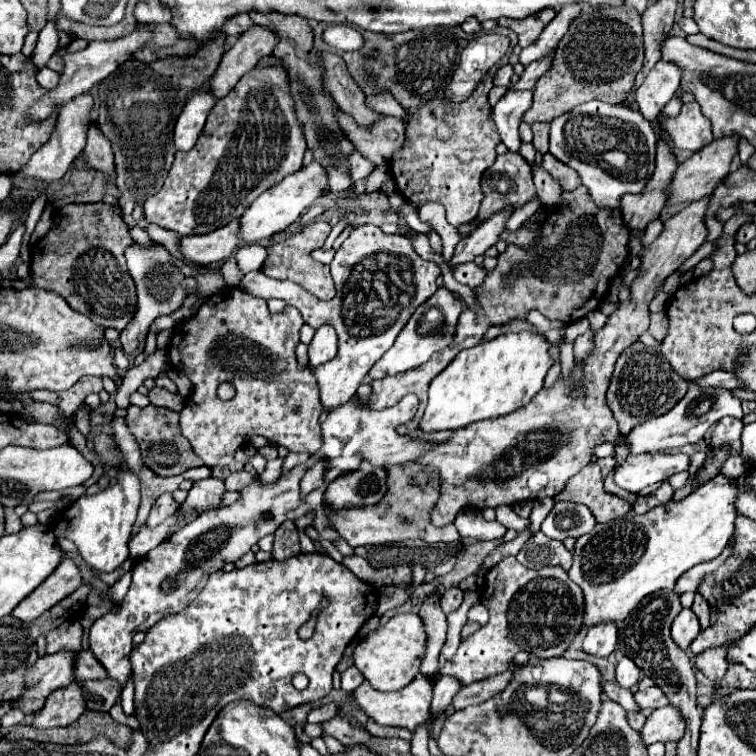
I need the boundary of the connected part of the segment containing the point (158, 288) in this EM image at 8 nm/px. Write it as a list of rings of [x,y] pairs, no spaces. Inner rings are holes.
[[[132,243],[126,249],[126,261],[128,261],[128,271],[136,283],[138,307],[136,307],[134,319],[120,333],[120,345],[128,357],[136,357],[144,349],[150,323],[158,315],[168,315],[168,313],[174,313],[176,309],[180,309],[184,299],[190,295],[190,289],[184,287],[186,275],[174,265],[170,251],[160,243],[154,243],[154,245]]]

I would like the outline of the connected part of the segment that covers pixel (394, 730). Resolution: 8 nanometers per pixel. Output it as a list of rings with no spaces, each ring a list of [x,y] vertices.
[[[368,719],[368,723],[366,723],[366,731],[370,735],[374,735],[374,737],[402,737],[406,741],[412,739],[412,733],[410,731],[400,729],[400,727],[382,727],[382,725],[374,723],[372,719]]]

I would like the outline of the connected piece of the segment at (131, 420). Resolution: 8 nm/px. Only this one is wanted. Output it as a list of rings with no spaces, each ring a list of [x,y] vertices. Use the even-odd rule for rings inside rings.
[[[130,405],[128,407],[128,427],[134,433],[140,449],[142,449],[142,461],[146,467],[150,467],[154,473],[158,473],[160,477],[172,477],[172,475],[180,475],[190,467],[200,467],[202,461],[194,455],[188,439],[180,433],[180,423],[178,423],[180,415],[172,409],[166,407],[156,407],[156,405],[148,405],[148,407],[136,407]]]

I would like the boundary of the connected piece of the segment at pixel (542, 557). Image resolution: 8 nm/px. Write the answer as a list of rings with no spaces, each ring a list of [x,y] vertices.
[[[542,531],[534,533],[516,555],[516,559],[526,567],[542,567],[542,565],[562,565],[570,569],[572,553],[562,545],[562,541],[548,539]]]

